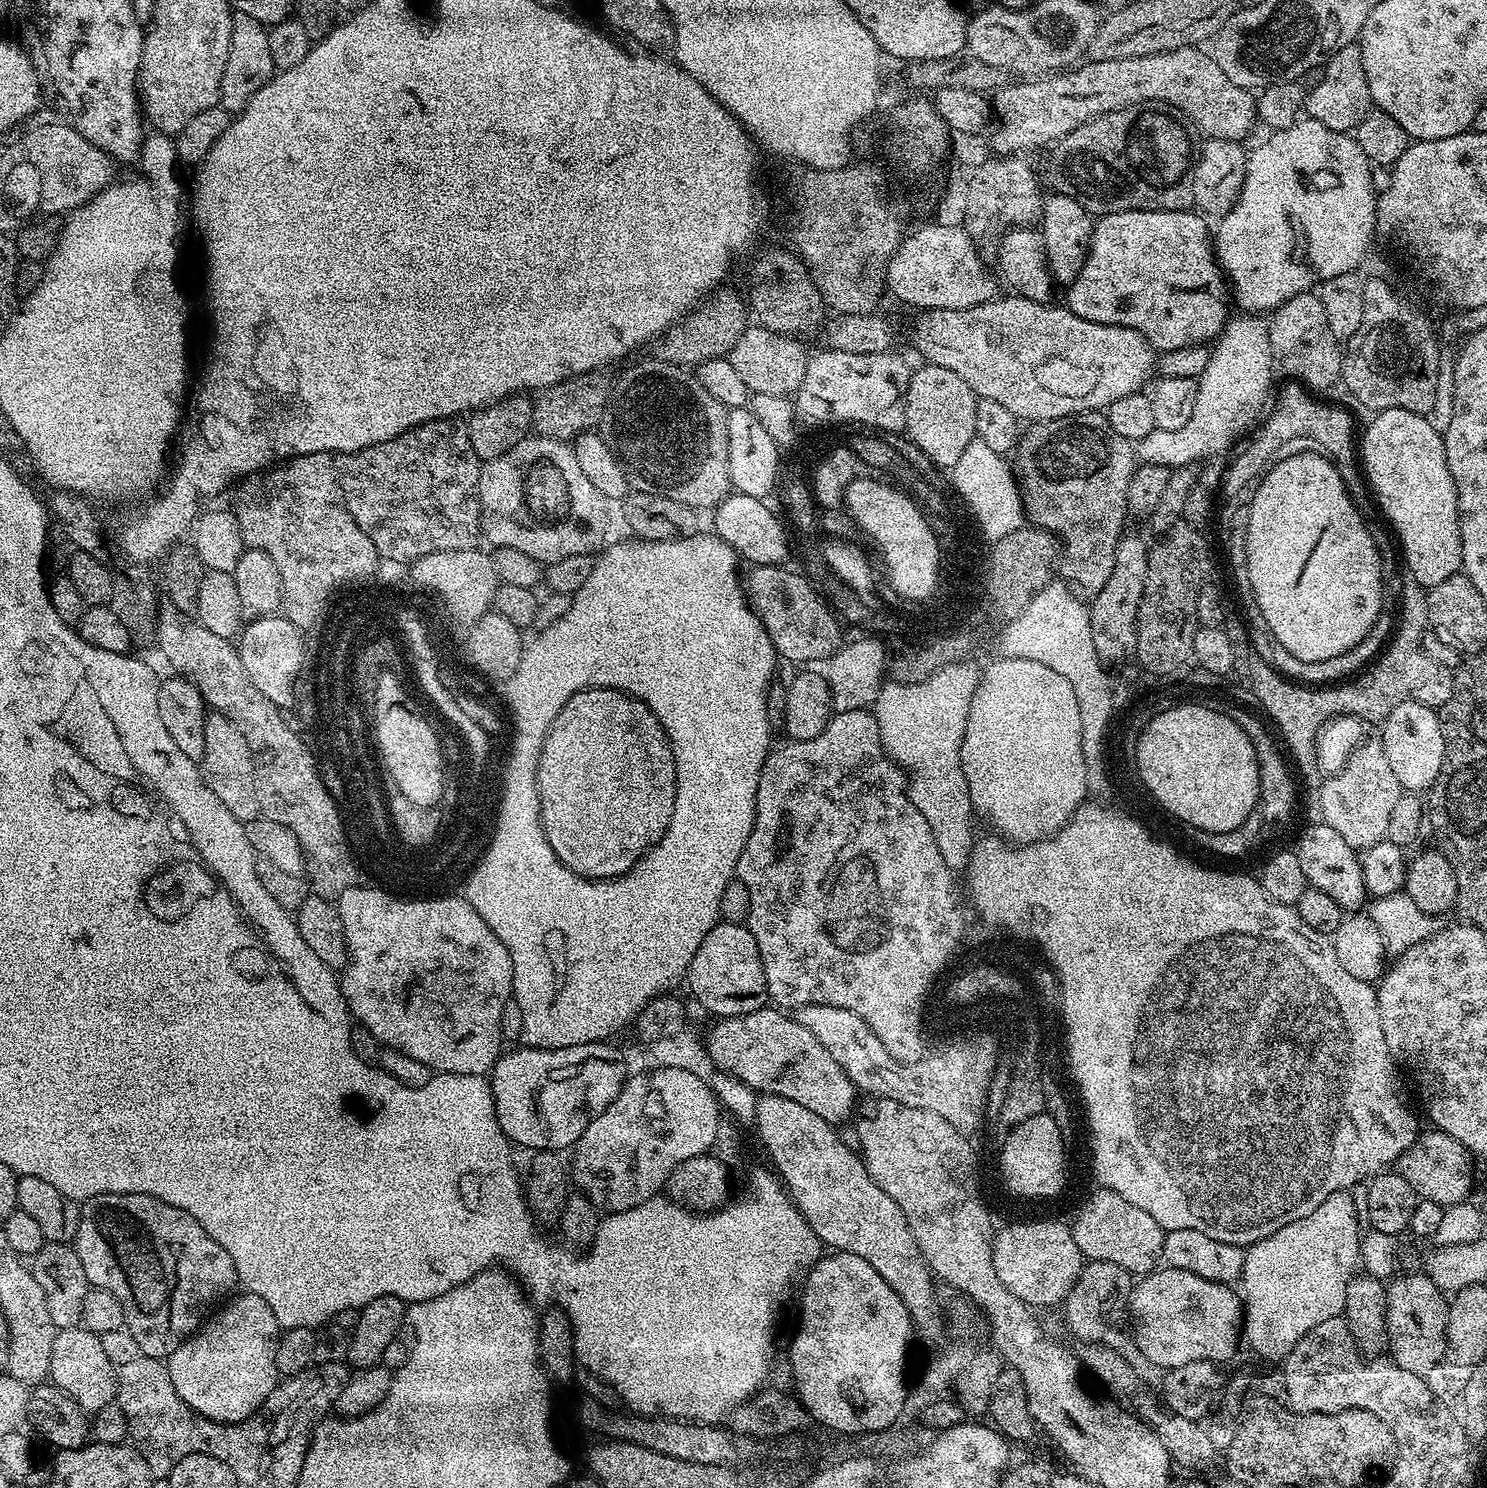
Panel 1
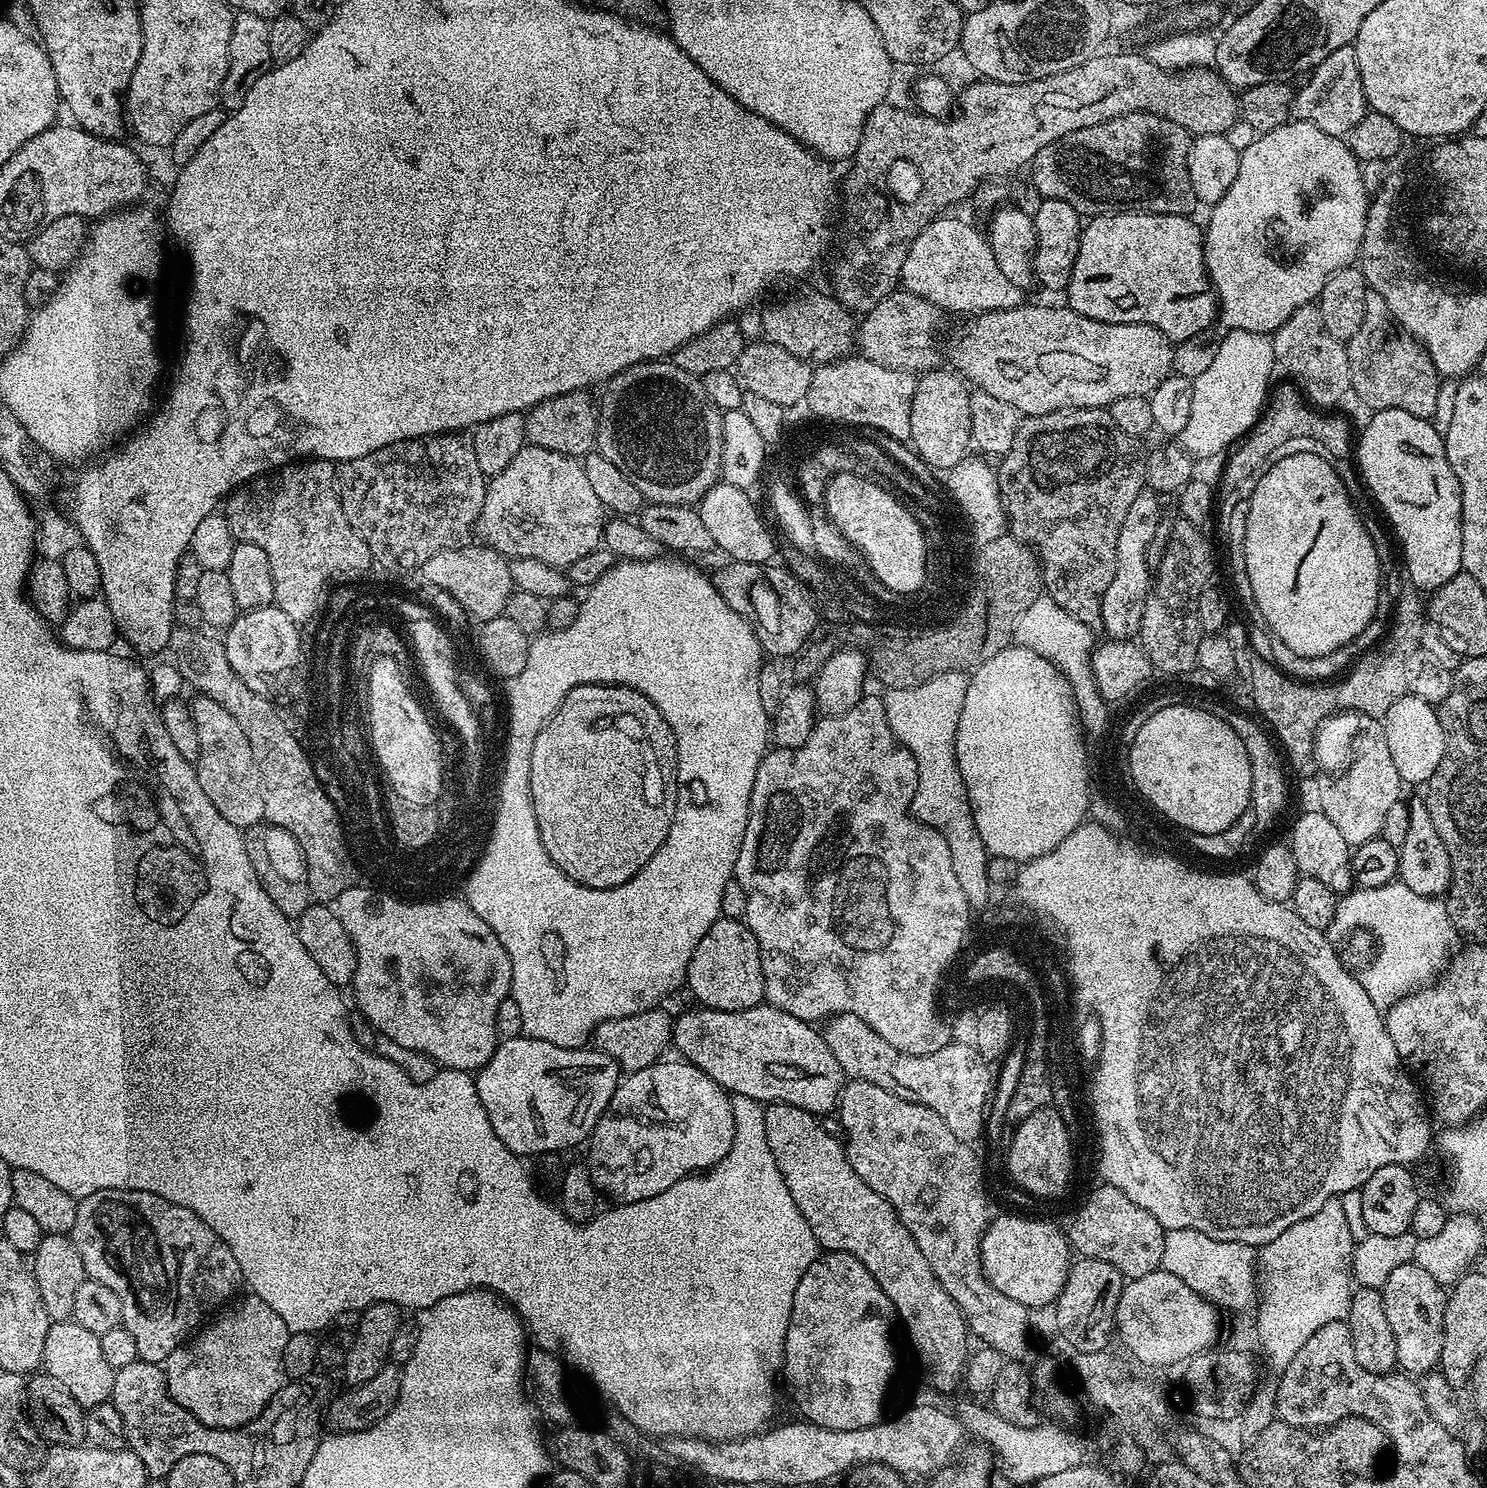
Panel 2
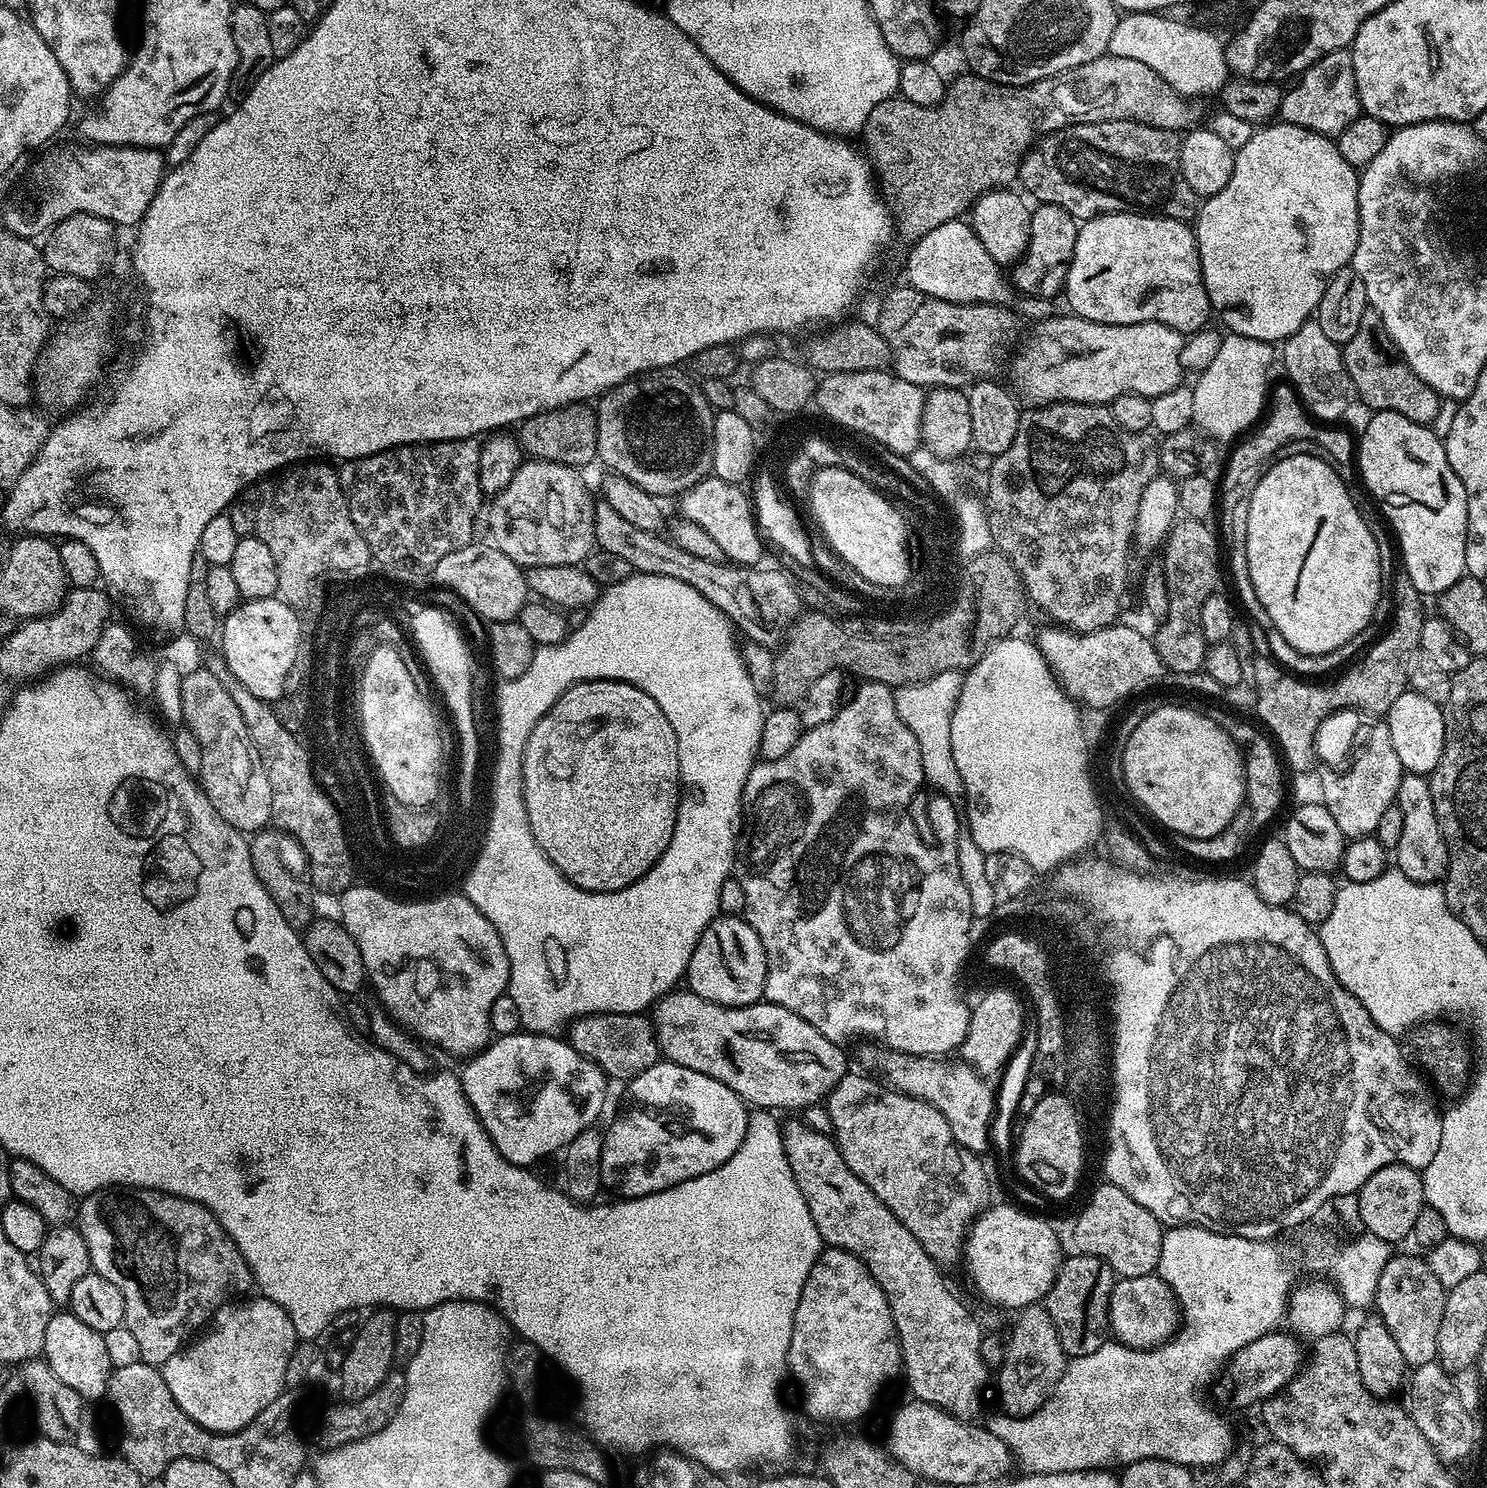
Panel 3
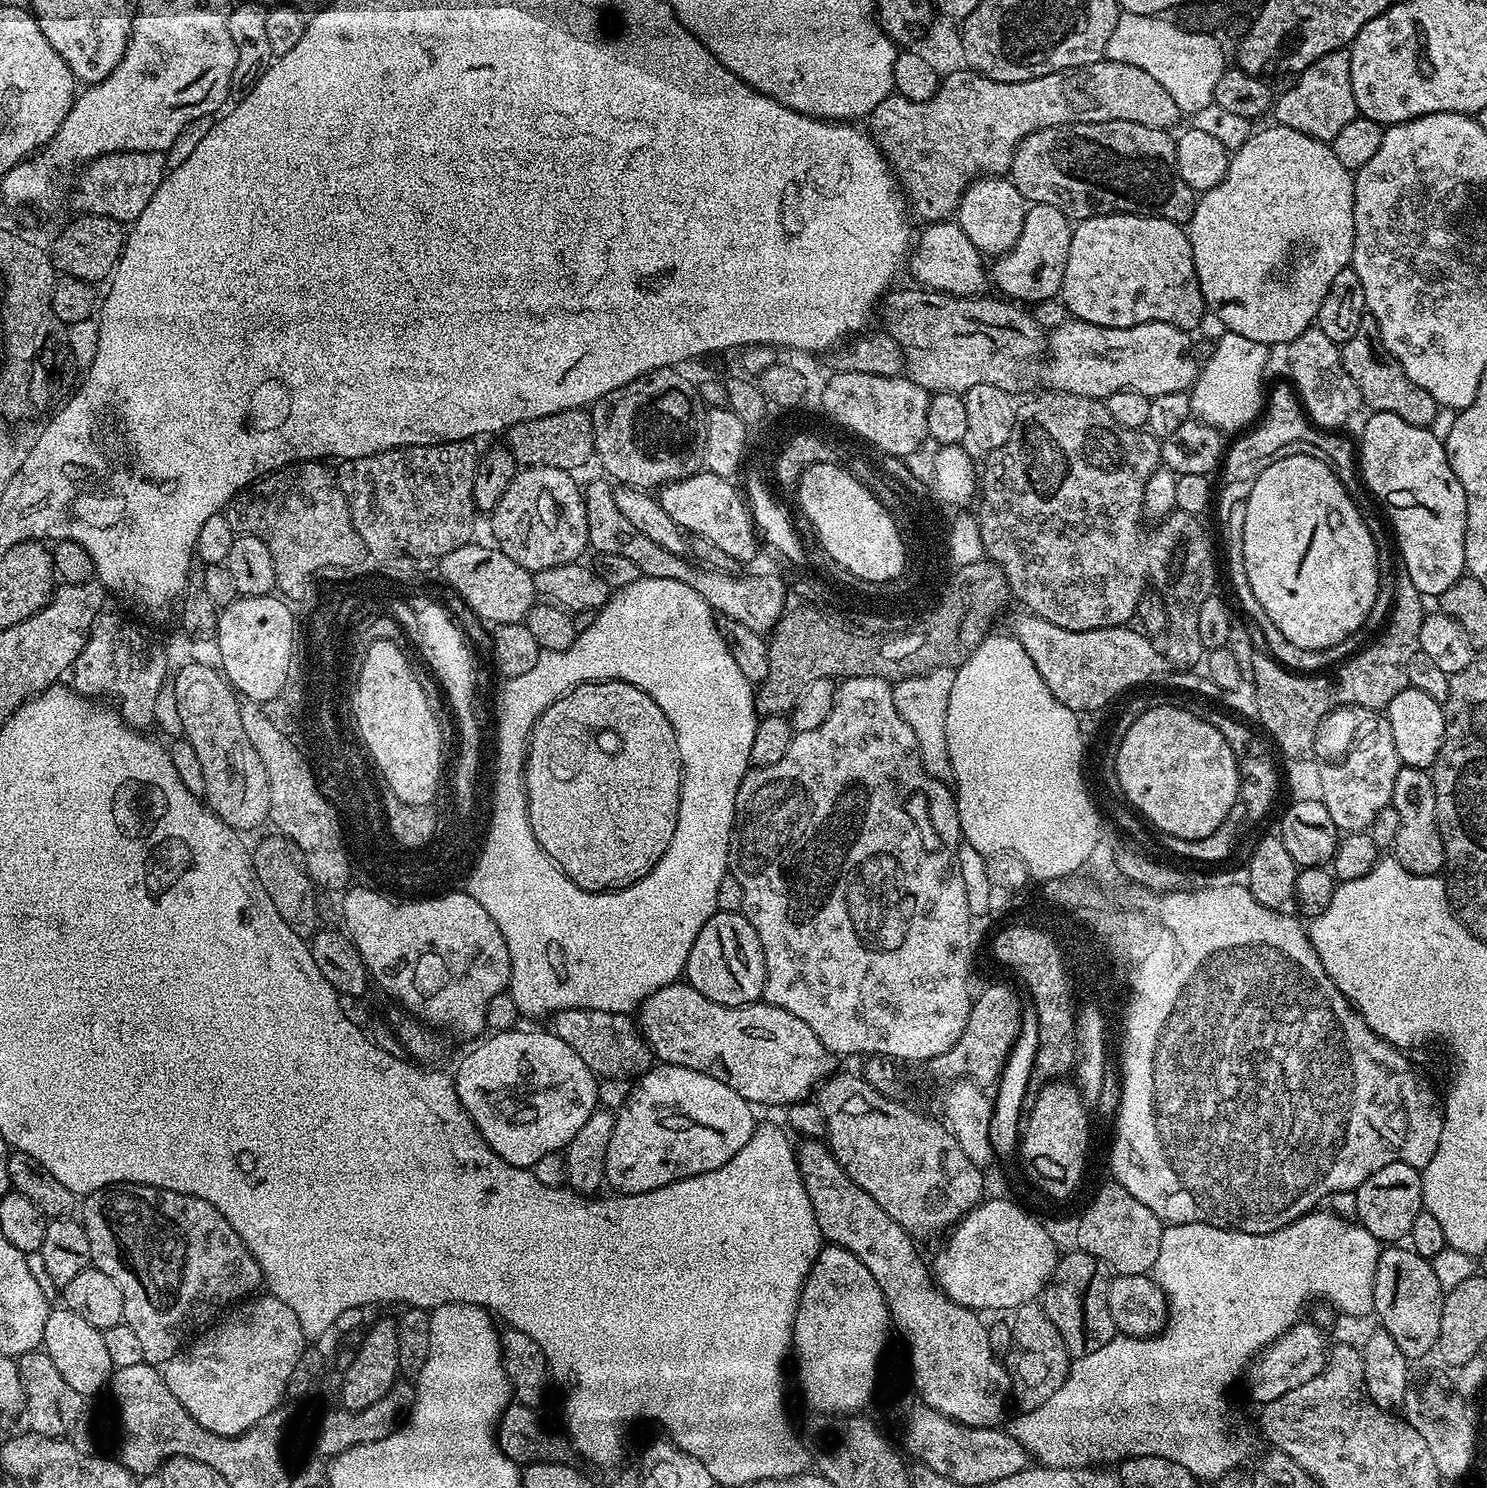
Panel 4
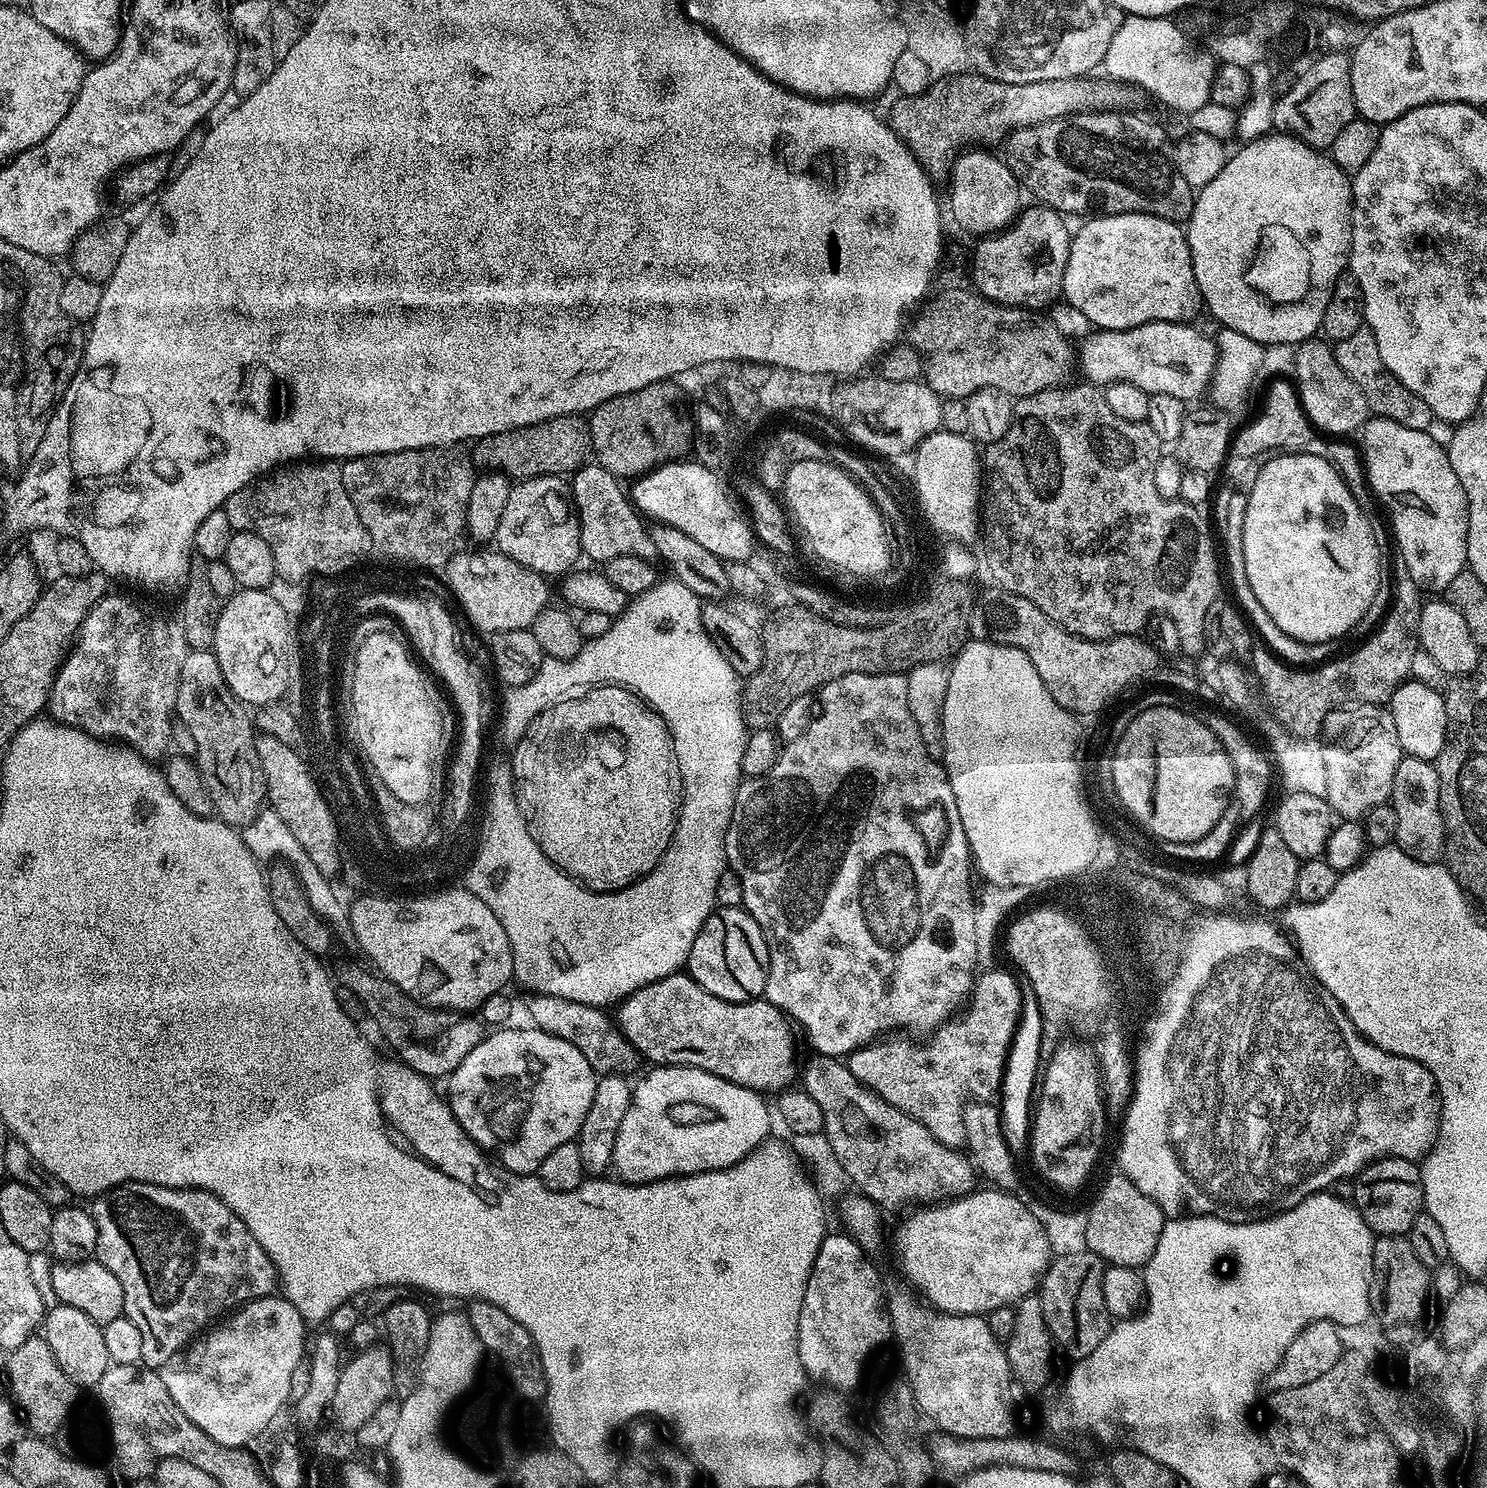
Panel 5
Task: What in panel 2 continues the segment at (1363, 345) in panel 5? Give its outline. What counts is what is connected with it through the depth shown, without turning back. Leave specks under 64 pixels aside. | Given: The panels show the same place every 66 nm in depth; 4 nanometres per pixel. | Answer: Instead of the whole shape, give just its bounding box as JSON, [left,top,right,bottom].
[1346,290,1440,420]

